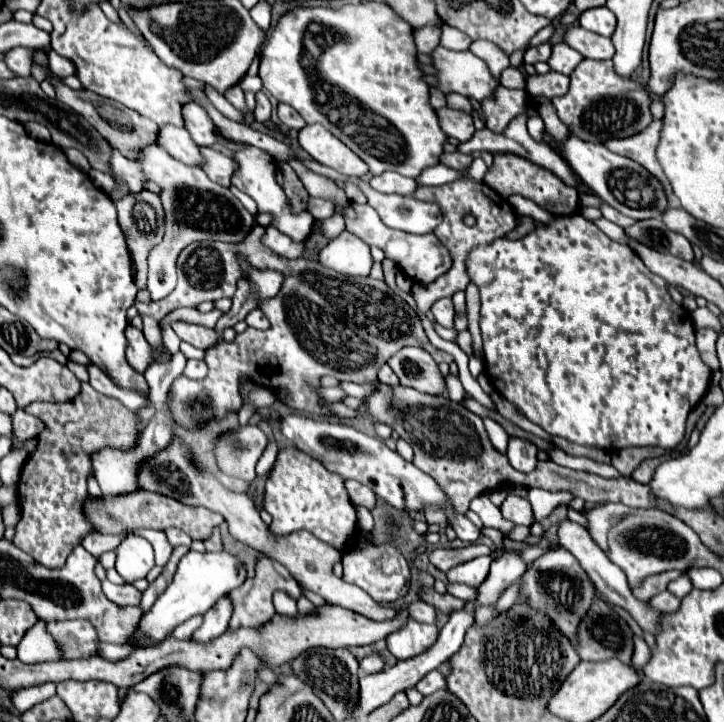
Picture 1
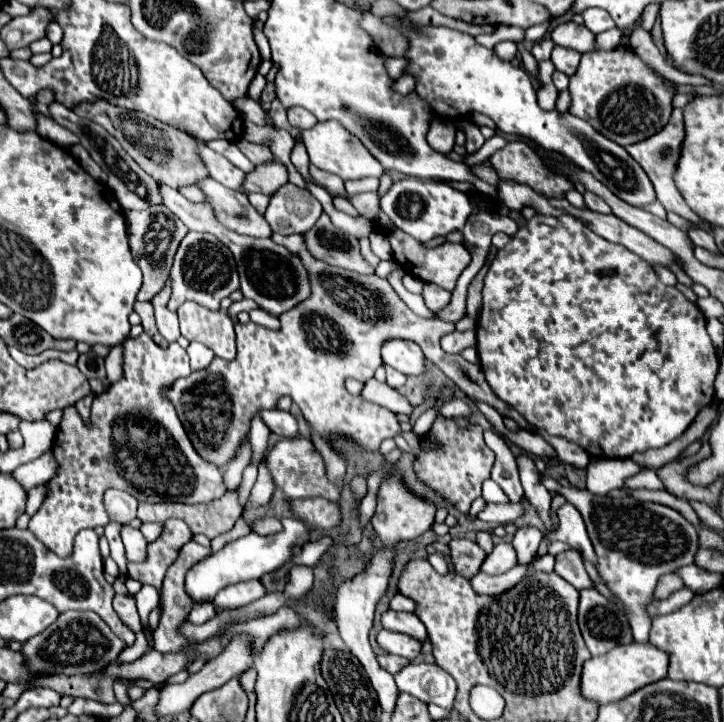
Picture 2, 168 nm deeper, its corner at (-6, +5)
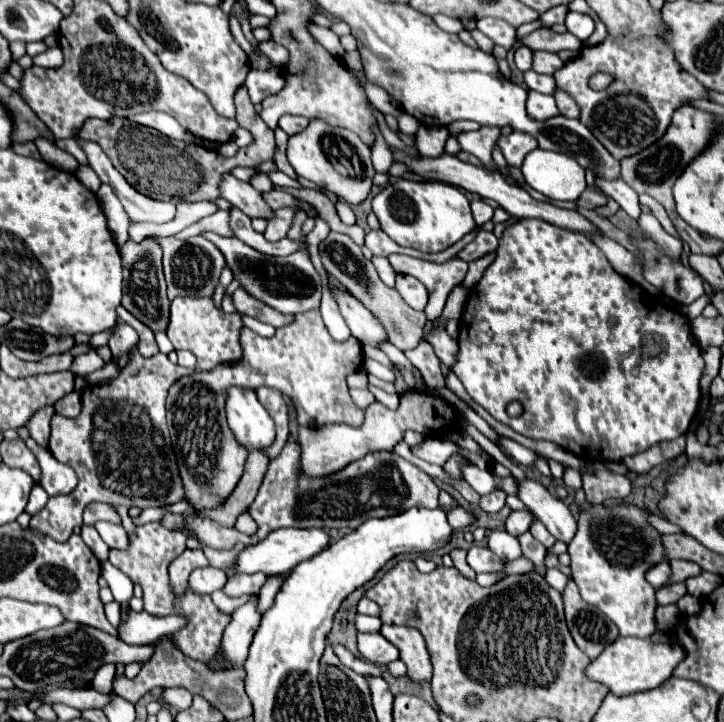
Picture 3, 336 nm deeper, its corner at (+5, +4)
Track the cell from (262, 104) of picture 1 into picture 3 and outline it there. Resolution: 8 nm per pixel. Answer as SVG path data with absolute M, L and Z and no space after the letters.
M271 68L271 70L251 70L247 80L245 80L245 86L249 88L249 96L251 96L251 102L259 108L259 104L263 102L263 98L279 92L283 88L285 80L283 80L283 70L279 68Z

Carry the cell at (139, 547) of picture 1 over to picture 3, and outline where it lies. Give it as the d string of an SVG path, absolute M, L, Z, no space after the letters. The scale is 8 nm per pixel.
M101 522L101 524L95 524L95 528L101 534L101 538L107 542L109 548L119 548L119 550L129 548L129 536L123 530L123 526L109 524L109 522Z

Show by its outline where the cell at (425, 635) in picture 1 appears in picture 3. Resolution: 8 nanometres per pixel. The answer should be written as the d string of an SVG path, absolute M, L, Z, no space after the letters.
M367 632L359 634L357 644L359 644L359 652L363 654L363 658L373 664L385 666L399 658L397 646L391 644L389 640L385 640L381 634L367 634Z

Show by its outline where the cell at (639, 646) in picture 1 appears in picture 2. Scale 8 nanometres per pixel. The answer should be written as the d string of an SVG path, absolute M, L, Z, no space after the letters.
M562 487L560 491L566 497L566 501L576 505L580 515L584 517L584 523L586 523L590 541L594 545L596 559L598 559L598 563L596 563L598 575L606 583L610 593L622 603L622 609L624 609L624 613L630 621L630 627L632 627L634 641L646 643L648 633L650 633L650 625L652 625L652 617L648 615L646 609L654 601L652 595L654 595L656 583L664 573L672 573L672 571L676 571L684 565L694 563L694 553L698 549L696 527L692 523L688 523L680 511L674 511L672 507L666 507L666 505L660 505L660 503L638 501L628 493L612 491L604 497L598 497L598 495L592 495L588 489L576 489L576 487Z

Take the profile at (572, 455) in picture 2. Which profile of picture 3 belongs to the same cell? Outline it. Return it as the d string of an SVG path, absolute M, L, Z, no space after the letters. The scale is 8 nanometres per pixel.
M565 466L565 472L563 472L563 482L565 486L569 488L581 488L581 474L577 470L573 470L571 466Z

